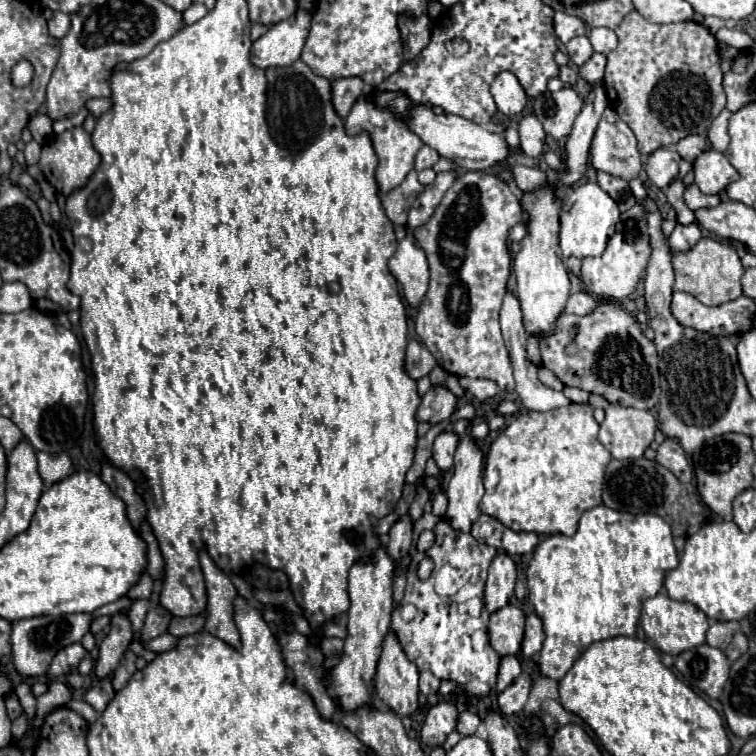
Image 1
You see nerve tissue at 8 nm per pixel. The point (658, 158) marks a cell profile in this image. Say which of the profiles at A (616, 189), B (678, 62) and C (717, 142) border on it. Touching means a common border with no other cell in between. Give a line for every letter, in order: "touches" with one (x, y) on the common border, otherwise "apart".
A: apart
B: touches (658, 148)
C: apart

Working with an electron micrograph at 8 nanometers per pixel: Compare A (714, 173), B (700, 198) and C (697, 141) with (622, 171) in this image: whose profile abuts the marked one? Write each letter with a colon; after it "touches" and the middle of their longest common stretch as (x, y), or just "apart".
A: apart
B: apart
C: apart

